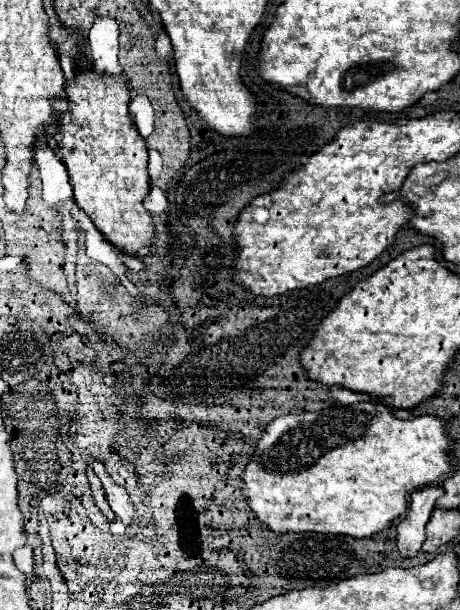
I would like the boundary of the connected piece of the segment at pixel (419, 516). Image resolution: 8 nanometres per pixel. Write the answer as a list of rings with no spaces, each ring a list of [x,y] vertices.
[[[425,486],[413,492],[405,520],[397,526],[397,548],[403,558],[415,558],[425,540],[425,526],[431,518],[437,498],[443,496],[441,486]]]

